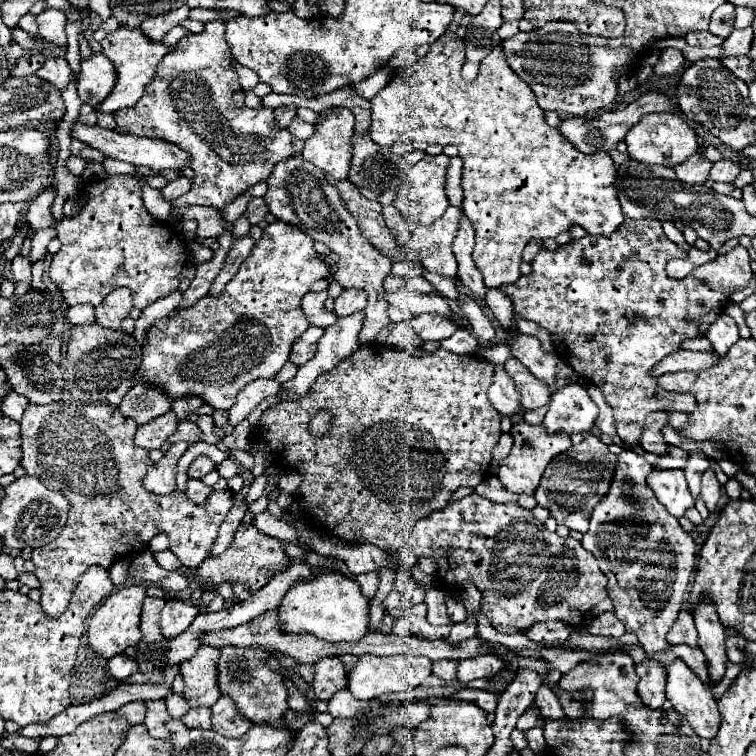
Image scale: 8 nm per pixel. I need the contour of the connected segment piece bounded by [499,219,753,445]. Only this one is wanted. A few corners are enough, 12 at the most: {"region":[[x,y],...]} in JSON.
{"region":[[661,221],[541,249],[499,287],[603,391],[617,435],[687,413],[649,375],[753,275],[693,269]]}

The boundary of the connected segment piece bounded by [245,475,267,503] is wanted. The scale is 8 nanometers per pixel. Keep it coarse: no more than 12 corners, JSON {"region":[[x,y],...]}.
{"region":[[257,477],[247,491],[245,503],[253,503],[263,495],[267,477]]}

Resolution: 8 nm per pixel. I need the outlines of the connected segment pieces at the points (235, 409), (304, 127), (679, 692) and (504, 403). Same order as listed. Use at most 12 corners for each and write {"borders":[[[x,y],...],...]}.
{"borders":[[[275,379],[247,383],[229,409],[229,425],[239,425],[281,385]],[[295,117],[289,131],[299,139],[309,139],[315,125]],[[681,659],[667,665],[667,699],[699,737],[721,715],[711,689]],[[503,365],[487,395],[505,417],[521,411],[519,391]]]}

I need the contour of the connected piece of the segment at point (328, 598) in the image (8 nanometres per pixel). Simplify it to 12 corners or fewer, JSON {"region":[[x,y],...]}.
{"region":[[329,571],[291,587],[281,631],[323,641],[369,633],[359,583]]}

